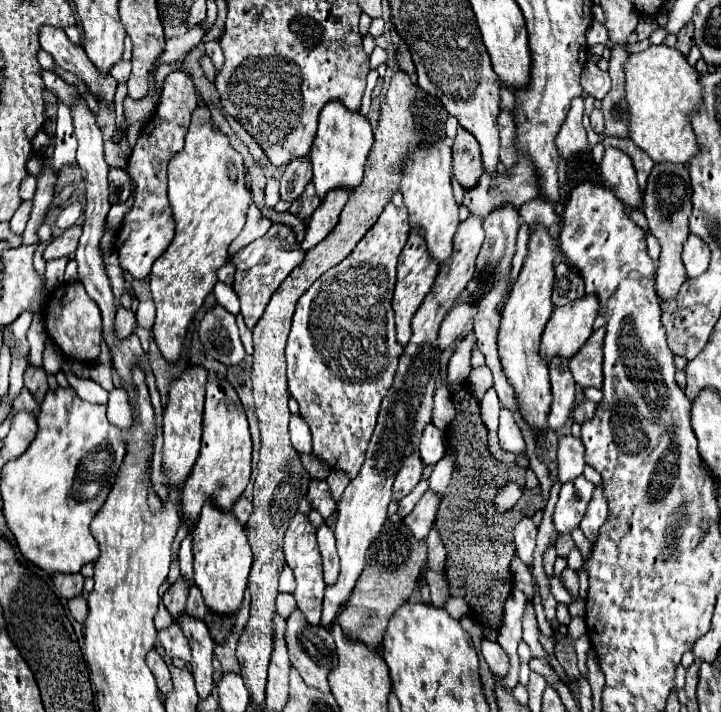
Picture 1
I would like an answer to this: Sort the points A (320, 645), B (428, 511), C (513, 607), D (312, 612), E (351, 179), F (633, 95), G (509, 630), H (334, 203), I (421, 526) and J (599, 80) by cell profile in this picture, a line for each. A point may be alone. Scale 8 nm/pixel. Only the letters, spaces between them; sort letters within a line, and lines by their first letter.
A
B I
C G
D
E
F
H
J

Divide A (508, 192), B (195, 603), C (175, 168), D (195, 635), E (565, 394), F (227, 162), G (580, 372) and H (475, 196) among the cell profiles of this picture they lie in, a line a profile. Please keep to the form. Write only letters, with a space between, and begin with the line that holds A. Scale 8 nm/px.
A H
B
C F
D
E
G

